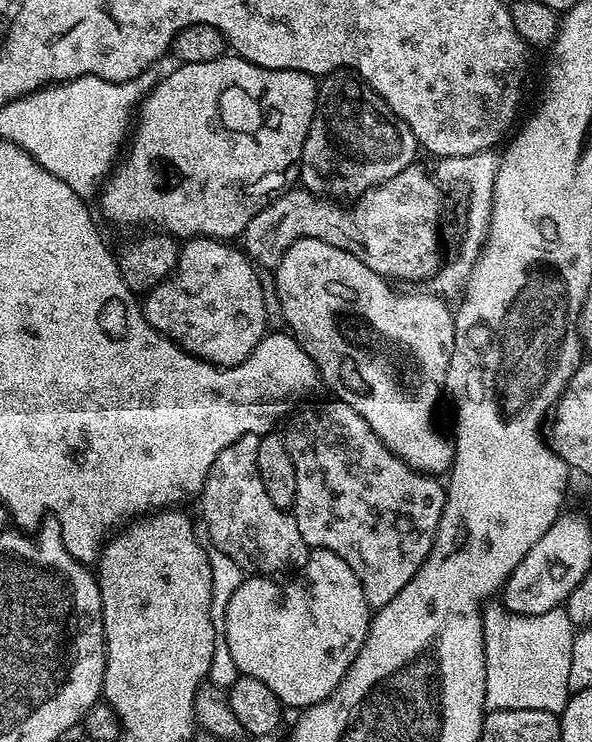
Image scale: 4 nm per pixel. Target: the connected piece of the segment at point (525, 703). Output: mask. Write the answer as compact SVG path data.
M500 602L489 603L482 612L484 661L486 662L486 694L484 705L489 711L498 709L534 709L561 713L571 696L569 686L572 646L576 626L563 607L538 615L518 615L509 612Z

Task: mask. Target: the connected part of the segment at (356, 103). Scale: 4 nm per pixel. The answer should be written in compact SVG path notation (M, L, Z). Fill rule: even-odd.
M344 70L329 72L319 81L316 90L316 113L300 155L298 180L307 191L316 196L359 198L374 186L394 178L394 174L402 174L402 170L406 170L406 166L417 159L416 152L418 153L418 145L410 126L402 122L394 110L390 110L388 103L370 85L364 83L359 76Z

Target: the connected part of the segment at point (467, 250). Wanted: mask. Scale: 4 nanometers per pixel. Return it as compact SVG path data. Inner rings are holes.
M489 150L473 156L449 156L437 164L440 165L434 168L434 172L441 181L464 180L465 186L468 187L468 217L464 220L464 241L460 244L460 253L449 264L447 261L438 273L438 281L440 280L442 287L459 289L476 265L476 258L488 235L488 216L492 213L494 178L500 169L500 156Z

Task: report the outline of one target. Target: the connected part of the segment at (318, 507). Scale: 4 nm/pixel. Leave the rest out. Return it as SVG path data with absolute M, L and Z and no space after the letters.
M335 398L327 399L328 400L322 401L321 404L314 405L313 408L301 407L299 409L301 412L298 413L299 411L297 411L295 415L287 421L289 424L286 425L287 423L285 423L282 428L284 445L290 454L290 458L294 462L294 474L298 478L294 515L298 522L298 531L302 533L302 538L308 543L309 549L325 548L334 554L338 554L338 558L342 558L342 562L346 562L346 566L350 566L350 570L354 570L354 574L366 594L369 605L371 605L373 609L377 609L386 606L386 602L390 602L390 598L394 598L396 594L401 592L406 584L414 578L414 574L418 574L418 570L426 562L426 558L430 554L432 543L436 537L438 524L442 518L446 488L441 481L440 484L436 481L439 479L437 479L435 475L416 472L409 464L402 462L402 458L398 458L393 454L391 450L380 441L378 434L374 434L374 430L370 430L370 426L364 421L362 414L358 414L358 410L354 410L354 406L350 406L346 402Z

